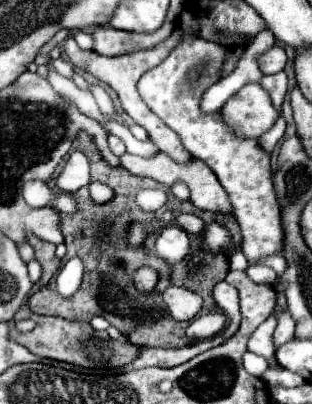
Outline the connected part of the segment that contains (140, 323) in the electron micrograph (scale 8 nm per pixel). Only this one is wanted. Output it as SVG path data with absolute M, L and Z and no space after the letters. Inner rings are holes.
M79 134L79 136L75 138L73 150L81 150L81 152L89 158L89 164L91 164L91 180L97 180L97 182L107 184L107 186L115 192L115 198L113 198L111 202L107 202L107 204L97 204L97 202L91 200L89 188L81 188L81 190L77 190L77 192L73 194L75 200L79 202L79 210L77 210L75 214L61 214L61 232L63 232L63 236L65 236L65 246L67 246L67 256L63 258L63 262L67 262L67 260L73 258L73 256L79 256L79 258L85 262L83 284L81 284L81 288L79 288L71 298L63 300L56 290L56 279L53 278L47 286L43 287L29 298L27 306L29 306L35 314L43 314L43 316L61 316L61 318L71 320L71 322L89 322L93 316L103 316L111 326L115 326L121 334L125 334L127 340L129 340L131 344L135 344L135 346L181 348L181 346L191 344L191 340L185 336L185 326L187 326L187 324L185 324L185 322L177 322L177 320L173 320L173 318L169 316L167 308L163 306L161 294L163 294L163 290L165 290L167 286L173 286L173 284L185 286L185 288L195 290L195 292L203 298L203 308L201 308L199 314L207 314L207 312L217 310L217 304L215 304L215 300L213 300L211 294L213 294L213 286L215 286L217 282L221 282L221 280L225 278L227 270L229 270L229 256L227 256L227 262L205 262L205 264L201 266L201 270L197 272L199 280L191 280L189 274L187 274L187 266L185 266L183 262L171 266L171 264L163 262L163 260L155 254L155 250L153 250L153 246L155 246L155 234L147 238L147 246L131 248L131 246L127 244L127 240L125 240L125 234L127 234L129 224L131 224L133 220L151 222L153 218L159 218L159 216L167 210L167 206L165 206L165 208L161 208L161 210L157 210L157 212L143 212L143 210L135 204L135 194L137 194L139 190L143 190L143 188L161 188L161 190L167 192L167 196L169 196L169 200L171 200L171 198L173 198L171 188L167 188L167 186L163 186L163 184L159 184L159 182L155 182L155 180L151 180L151 178L133 176L133 174L129 174L129 172L127 172L125 168L121 168L121 166L119 166L119 168L107 166L107 164L103 162L103 158L101 158L101 152L95 148L93 140L91 140L87 134ZM115 264L123 264L123 270L117 270ZM143 266L149 266L149 268L153 268L153 270L157 270L157 274L159 274L159 282L157 282L157 286L155 286L155 290L153 290L153 296L145 296L145 294L139 292L139 290L135 288L135 284L133 284L135 272L137 272L139 268L143 268ZM93 282L99 282L99 288L93 288Z

